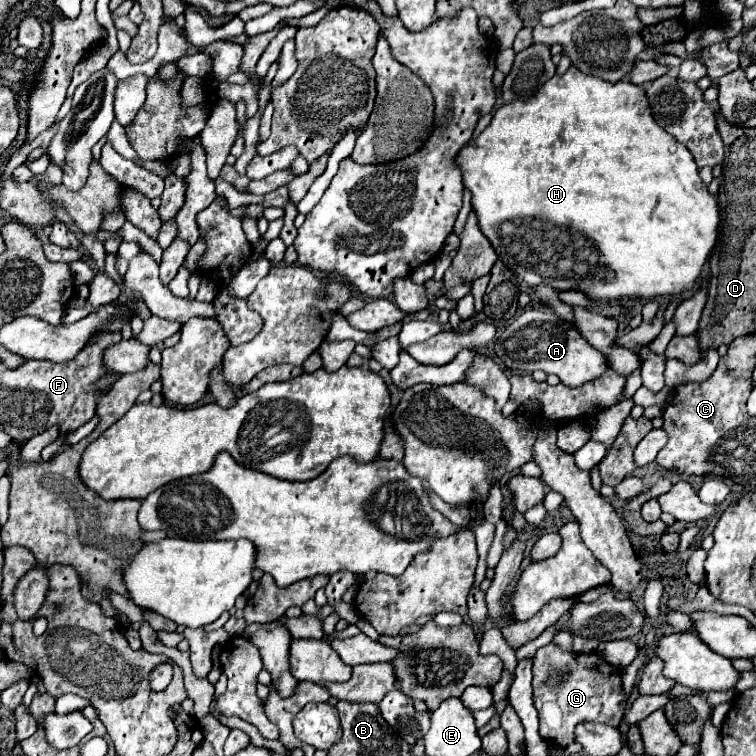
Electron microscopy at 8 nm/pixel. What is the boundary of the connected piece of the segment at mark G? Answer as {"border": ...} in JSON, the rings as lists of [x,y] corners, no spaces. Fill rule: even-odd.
{"border":[[[548,644],[534,654],[532,700],[540,718],[540,736],[556,746],[572,744],[572,730],[586,720],[618,726],[628,704],[622,686],[622,672],[602,656],[566,652],[558,644]]]}

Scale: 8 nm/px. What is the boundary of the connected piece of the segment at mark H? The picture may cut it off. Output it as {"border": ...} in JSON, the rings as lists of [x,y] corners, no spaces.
{"border":[[[570,66],[566,74],[556,74],[536,96],[528,100],[514,100],[512,104],[504,104],[494,112],[492,122],[484,128],[476,138],[472,138],[458,154],[456,166],[462,170],[464,188],[472,194],[472,212],[478,218],[480,230],[496,250],[498,258],[526,284],[548,284],[560,290],[580,290],[586,292],[594,302],[614,300],[620,296],[640,296],[644,300],[654,296],[680,296],[690,290],[700,278],[702,266],[708,262],[708,256],[718,238],[718,204],[716,196],[708,192],[704,182],[698,176],[696,162],[688,148],[676,142],[674,136],[664,132],[652,118],[652,110],[644,96],[644,90],[630,82],[610,84],[606,80],[598,80],[596,76],[588,76],[580,72],[576,66]]]}

